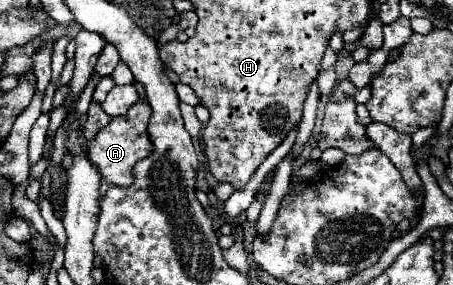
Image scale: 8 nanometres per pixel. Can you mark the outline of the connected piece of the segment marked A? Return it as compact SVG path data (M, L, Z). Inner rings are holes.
M137 100L137 104L133 104L133 108L125 116L113 118L105 128L101 128L101 134L97 134L93 142L89 142L89 160L99 168L101 176L109 184L129 188L129 184L133 184L133 166L153 152L153 144L147 134L149 116L151 116L149 102Z

